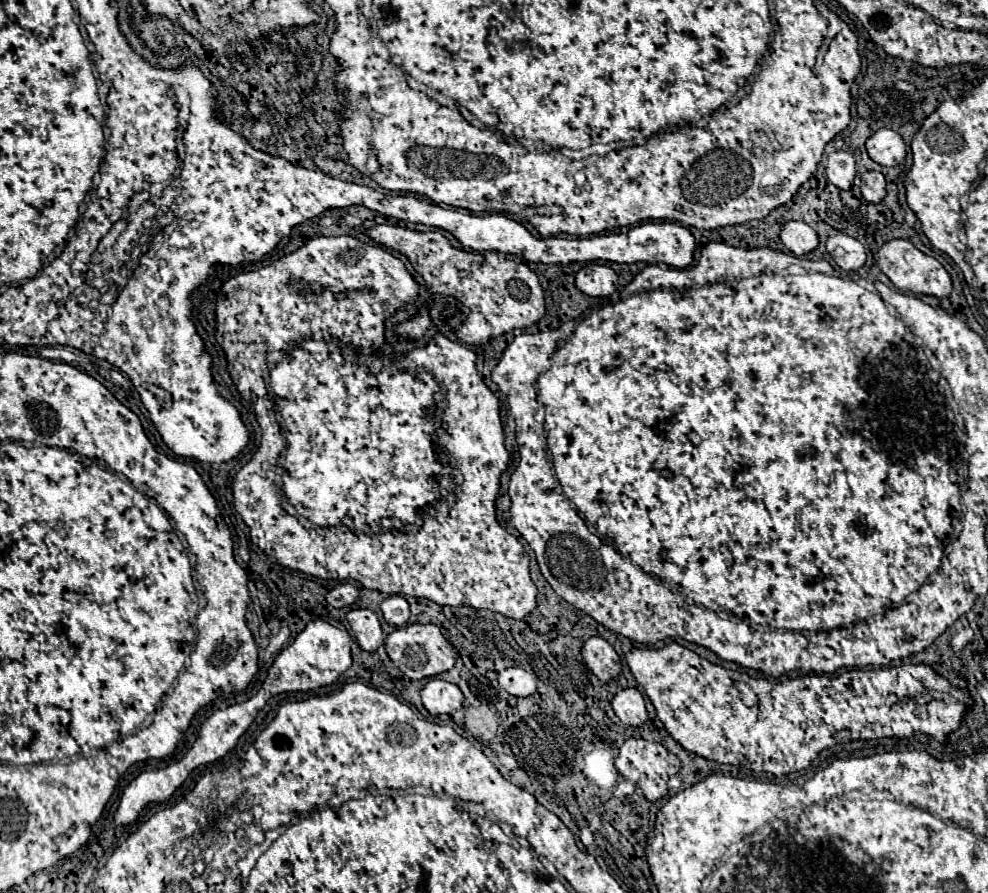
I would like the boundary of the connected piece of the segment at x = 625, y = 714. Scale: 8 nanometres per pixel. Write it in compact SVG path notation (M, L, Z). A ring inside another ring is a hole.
M637 688L619 690L613 698L613 710L627 726L641 726L643 722L647 722L645 698Z

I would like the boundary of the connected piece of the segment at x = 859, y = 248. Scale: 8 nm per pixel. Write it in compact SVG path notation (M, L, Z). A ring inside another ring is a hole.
M835 234L827 240L827 252L835 260L835 264L843 270L857 270L865 264L865 248L859 240L847 234Z

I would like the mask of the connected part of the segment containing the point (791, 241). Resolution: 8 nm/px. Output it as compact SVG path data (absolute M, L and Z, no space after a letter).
M785 222L781 230L781 242L795 256L803 256L817 248L819 238L817 232L805 222Z

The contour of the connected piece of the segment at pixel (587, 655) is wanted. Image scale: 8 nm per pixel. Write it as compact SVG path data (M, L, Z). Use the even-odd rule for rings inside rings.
M593 636L583 644L583 658L589 670L603 682L621 676L623 664L615 648L601 636Z

